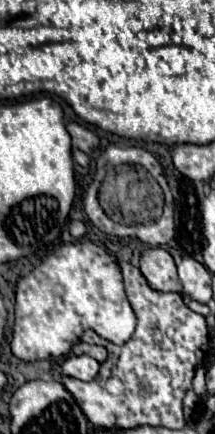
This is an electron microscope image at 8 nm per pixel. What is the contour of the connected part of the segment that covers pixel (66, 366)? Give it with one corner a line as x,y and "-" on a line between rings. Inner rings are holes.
69,356
63,362
63,374
77,378
77,380
93,380
99,372
99,362
91,356

